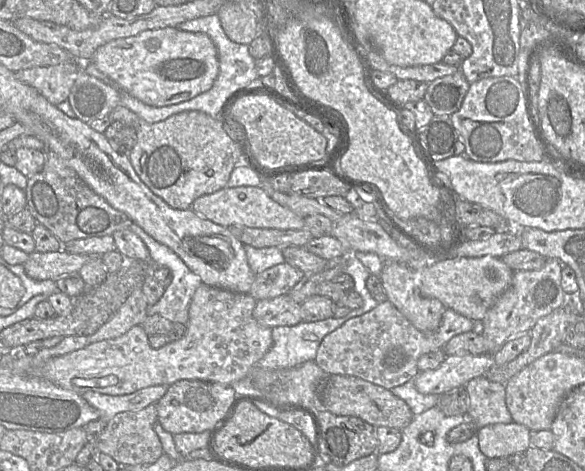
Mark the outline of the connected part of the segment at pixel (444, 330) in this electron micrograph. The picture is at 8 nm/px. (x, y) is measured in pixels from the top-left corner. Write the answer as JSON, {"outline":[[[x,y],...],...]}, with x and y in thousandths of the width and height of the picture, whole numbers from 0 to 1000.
{"outline":[[[660,637],[559,709],[544,737],[538,769],[559,796],[605,798],[668,828],[713,796],[713,766],[721,754],[757,741],[773,715],[807,703],[815,690],[802,675],[762,654],[749,699],[721,705]]]}

